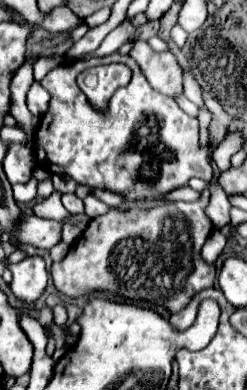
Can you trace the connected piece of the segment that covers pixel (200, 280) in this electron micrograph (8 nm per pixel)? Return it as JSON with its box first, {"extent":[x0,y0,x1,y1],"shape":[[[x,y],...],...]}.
{"extent":[52,190,216,314],"shape":[[[204,190],[196,202],[162,202],[156,208],[132,208],[126,212],[106,212],[90,220],[78,242],[70,248],[64,260],[52,264],[52,282],[68,298],[80,298],[90,292],[108,292],[132,302],[150,302],[166,308],[170,314],[180,312],[186,304],[204,288],[212,288],[216,280],[216,268],[206,264],[200,250],[212,232],[212,222],[204,214],[210,192]]]}

